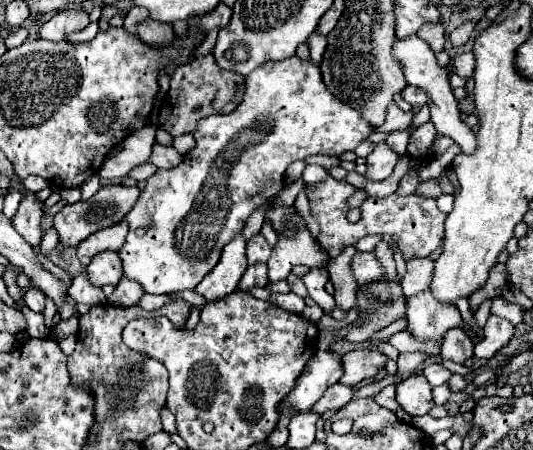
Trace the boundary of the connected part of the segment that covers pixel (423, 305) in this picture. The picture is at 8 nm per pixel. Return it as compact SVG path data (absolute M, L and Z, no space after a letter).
M429 291L407 299L407 319L407 331L415 339L437 343L443 341L449 329L465 325L457 307L439 307L439 303L431 299Z

